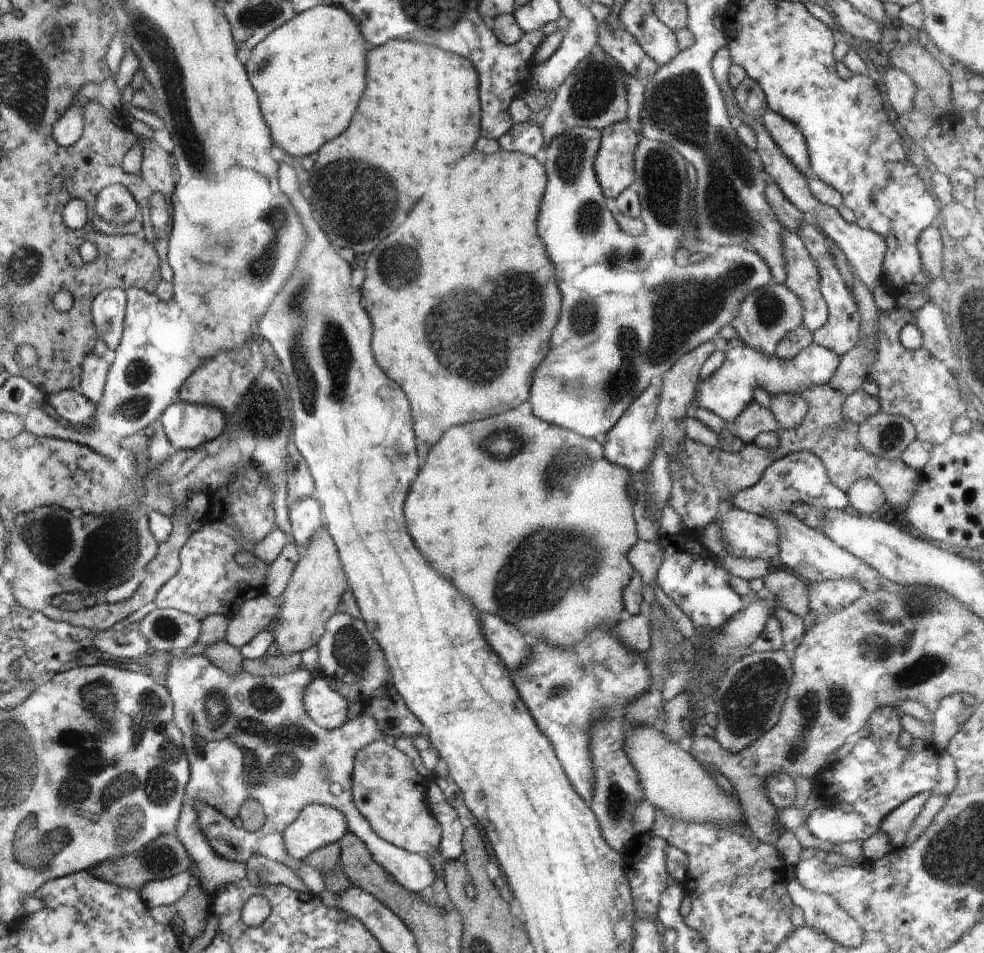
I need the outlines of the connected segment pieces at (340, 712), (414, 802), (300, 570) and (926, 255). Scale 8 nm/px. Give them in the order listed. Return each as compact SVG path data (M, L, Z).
M312 679L303 692L308 716L325 729L337 729L347 721L347 700L329 687L325 679Z
M375 740L356 754L352 769L353 801L372 830L394 846L429 859L440 846L442 827L431 815L425 794L428 782L390 740Z
M323 524L309 540L300 560L283 592L284 602L278 618L271 626L274 636L272 653L287 655L301 653L314 646L325 631L326 621L337 612L345 590L347 578L337 551L336 543Z
M930 225L918 237L917 247L926 272L932 279L943 276L943 240L938 227Z

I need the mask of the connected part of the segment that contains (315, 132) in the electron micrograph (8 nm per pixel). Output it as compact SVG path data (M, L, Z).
M314 5L308 10L295 14L288 22L282 26L275 28L264 40L261 40L251 50L250 59L245 64L245 69L252 83L254 90L259 98L260 110L271 132L271 137L275 147L279 147L290 156L308 156L308 154L315 154L319 148L329 140L336 138L342 134L346 127L350 124L351 118L354 116L354 111L360 102L360 97L364 92L367 85L366 80L366 55L369 46L362 36L357 22L354 20L353 15L348 14L342 7L336 5Z

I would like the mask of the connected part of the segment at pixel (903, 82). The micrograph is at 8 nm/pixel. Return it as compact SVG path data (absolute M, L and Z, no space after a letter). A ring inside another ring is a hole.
M890 66L884 76L884 84L886 85L886 98L896 114L904 119L915 113L914 100L918 88L905 72Z

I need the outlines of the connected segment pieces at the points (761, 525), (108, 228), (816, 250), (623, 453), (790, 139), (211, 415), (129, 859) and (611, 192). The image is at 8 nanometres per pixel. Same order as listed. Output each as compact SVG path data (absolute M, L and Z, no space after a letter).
M724 505L716 519L731 556L764 559L777 564L779 530L770 517Z
M120 183L105 186L98 194L95 210L89 214L94 228L105 235L136 235L146 239L143 224L136 218L137 202Z
M811 221L801 224L796 234L802 239L806 250L808 250L810 256L816 261L817 270L820 274L820 292L826 301L829 312L826 323L813 332L813 342L832 352L836 352L841 357L856 346L861 336L859 326L861 316L859 315L855 298L836 268L833 254L826 242L826 236L814 228Z
M650 385L642 394L639 394L628 410L609 430L606 442L603 444L604 458L609 463L616 463L628 469L633 477L644 473L649 468L655 453L657 438L661 436L661 427L657 420L657 404L660 393L660 387Z
M768 109L761 118L761 123L768 129L770 136L784 153L786 158L806 178L813 177L813 170L809 161L807 144L800 129L782 115Z
M182 400L168 406L158 420L177 451L194 450L218 438L227 426L226 416L220 409Z
M176 834L160 835L158 838L143 846L136 853L130 853L125 857L118 857L113 862L103 862L88 870L91 875L98 877L107 883L114 883L119 887L140 890L141 886L148 881L168 878L190 868L191 860L184 845L178 840Z
M626 120L601 130L594 172L607 200L614 200L623 190L635 186L635 150L639 140L638 131Z

